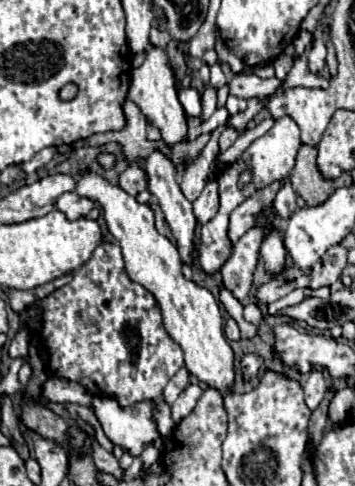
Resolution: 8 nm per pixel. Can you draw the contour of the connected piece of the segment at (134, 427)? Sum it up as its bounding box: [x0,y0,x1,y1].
[92,396,158,456]

